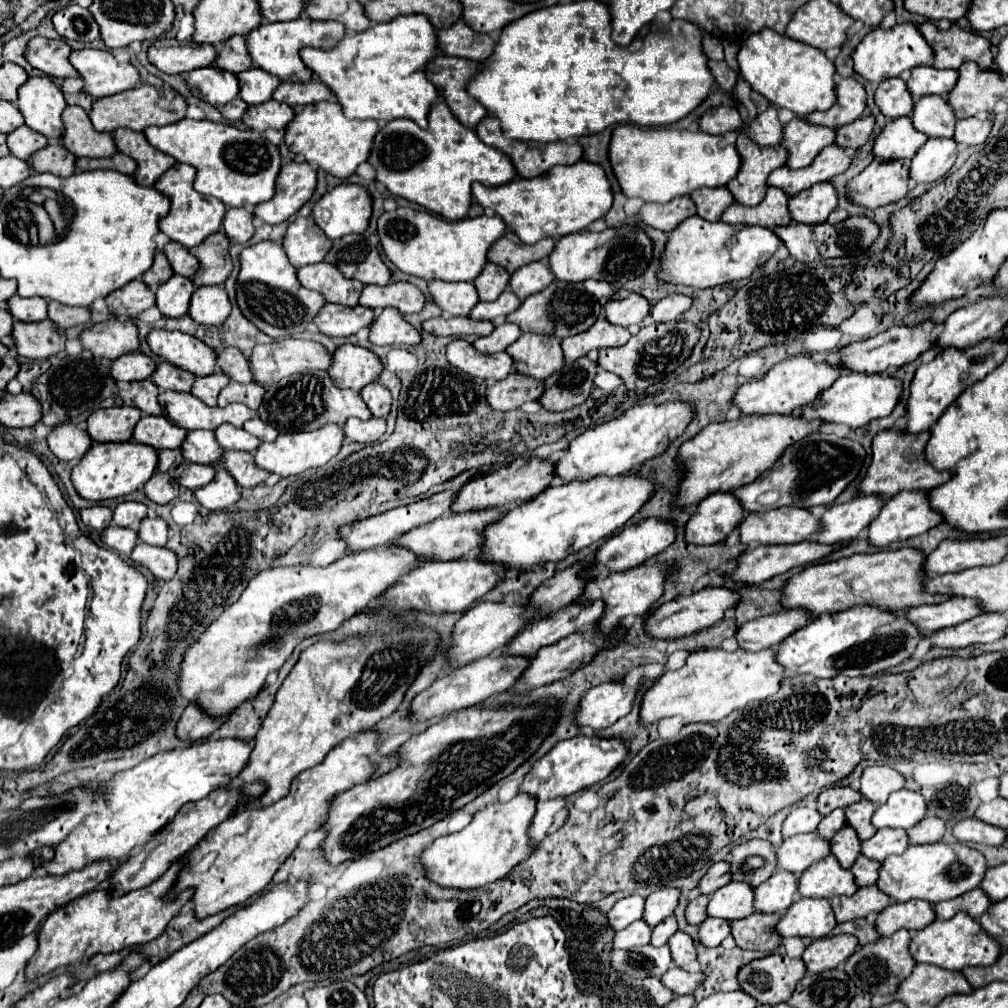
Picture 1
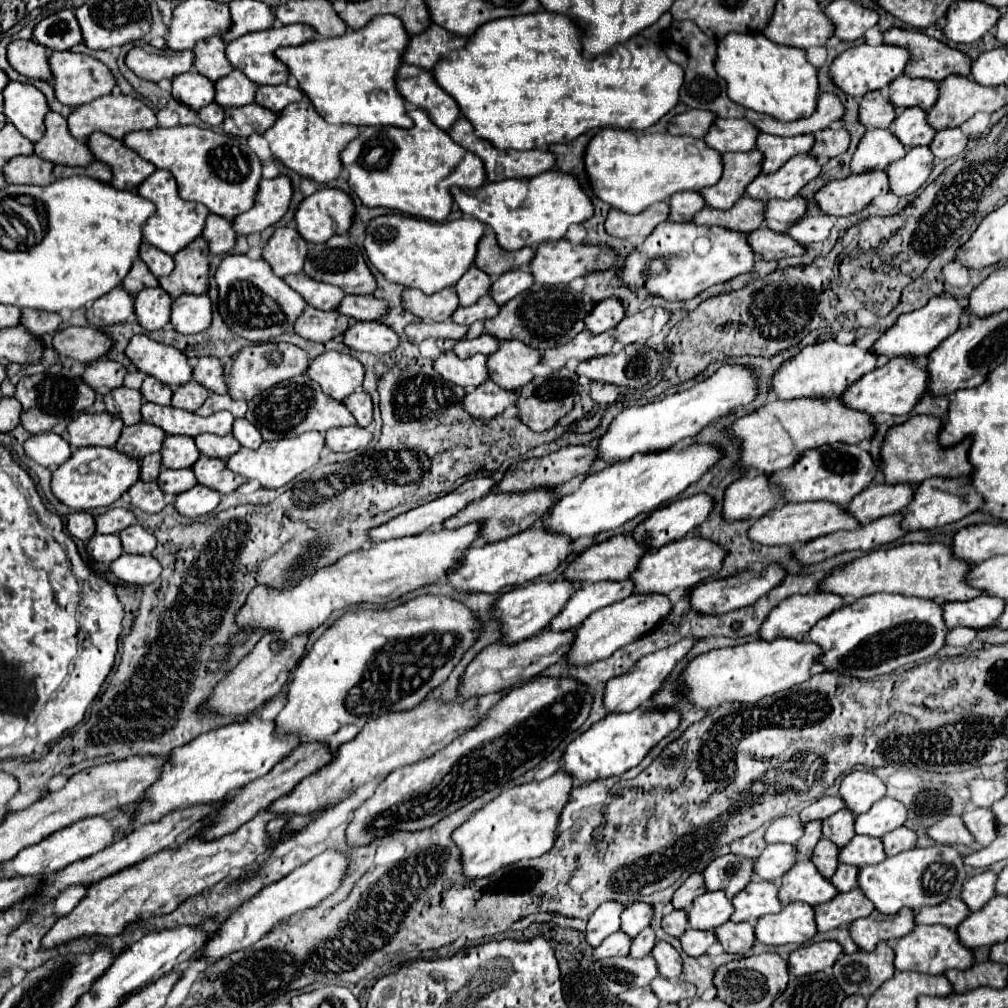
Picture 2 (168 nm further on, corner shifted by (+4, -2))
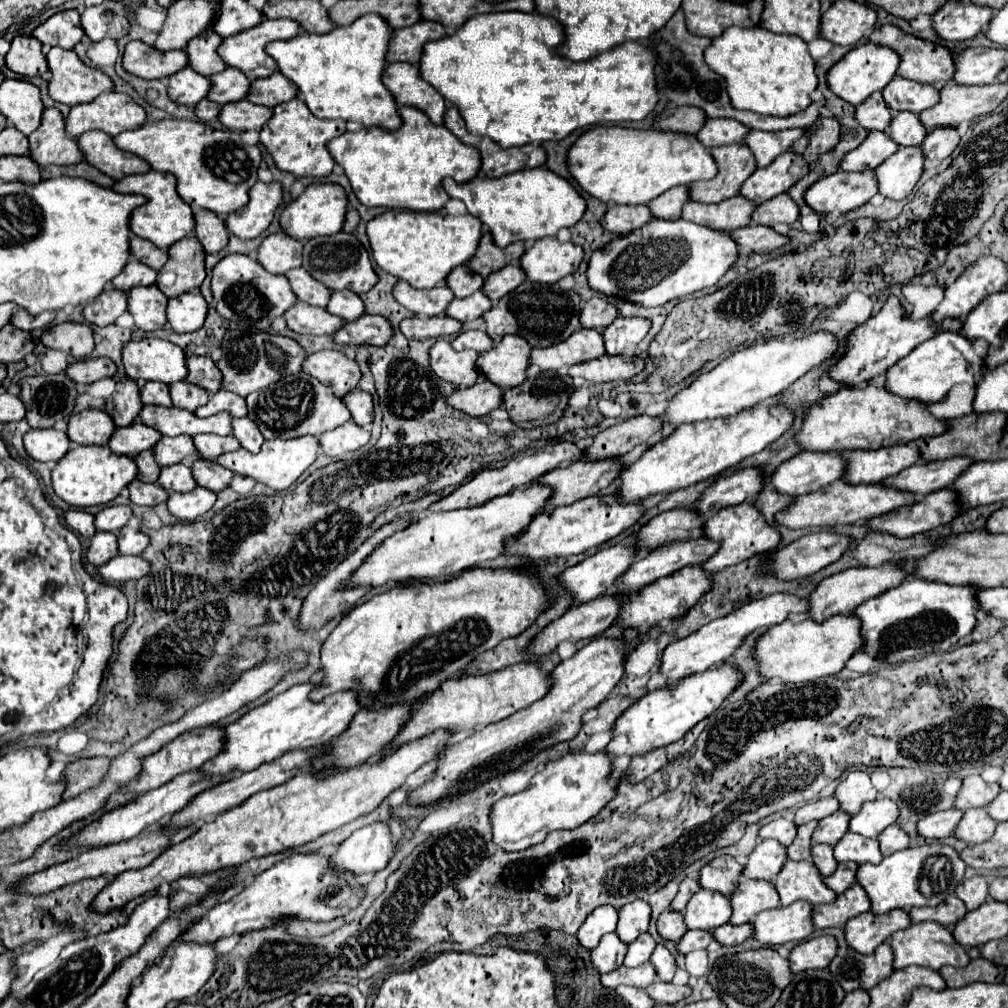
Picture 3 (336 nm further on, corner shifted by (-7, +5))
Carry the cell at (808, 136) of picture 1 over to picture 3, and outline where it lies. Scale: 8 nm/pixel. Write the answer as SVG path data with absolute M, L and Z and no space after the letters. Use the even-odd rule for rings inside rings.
M751 130L751 134L745 136L745 144L755 154L757 166L767 168L777 156L783 152L789 152L793 142L799 140L805 134L805 130L783 130L783 132L763 132L763 130Z

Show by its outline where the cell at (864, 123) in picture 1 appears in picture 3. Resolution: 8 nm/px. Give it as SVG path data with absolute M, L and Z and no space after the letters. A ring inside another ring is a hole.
M819 118L809 130L809 144L805 148L807 154L827 154L841 140L841 126L835 118Z

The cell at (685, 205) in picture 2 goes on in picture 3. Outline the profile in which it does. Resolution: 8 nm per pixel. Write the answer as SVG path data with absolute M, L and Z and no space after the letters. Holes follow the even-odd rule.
M675 186L667 190L663 196L657 196L655 200L651 200L647 206L651 208L651 212L655 212L655 218L663 218L663 220L681 218L681 210L685 202L691 200L687 190L689 190L687 186Z

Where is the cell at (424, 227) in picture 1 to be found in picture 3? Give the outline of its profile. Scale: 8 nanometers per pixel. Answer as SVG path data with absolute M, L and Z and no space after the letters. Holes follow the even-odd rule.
M387 210L367 222L373 260L389 274L407 280L415 288L433 288L445 282L449 272L475 254L481 240L481 220L467 216L445 216L439 212Z

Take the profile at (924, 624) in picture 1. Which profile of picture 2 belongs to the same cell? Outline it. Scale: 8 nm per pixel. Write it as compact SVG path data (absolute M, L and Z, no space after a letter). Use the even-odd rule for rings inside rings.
M982 595L970 601L954 601L946 603L944 609L944 621L948 629L954 627L972 627L972 629L986 629L992 627L998 619L998 615L1004 611L1004 599L996 599L992 595Z

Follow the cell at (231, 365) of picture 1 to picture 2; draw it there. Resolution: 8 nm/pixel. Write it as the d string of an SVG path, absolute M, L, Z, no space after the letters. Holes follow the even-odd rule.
M198 357L198 363L192 371L192 379L196 383L202 383L202 387L206 387L210 393L224 395L228 389L226 389L222 371L224 369L216 357Z

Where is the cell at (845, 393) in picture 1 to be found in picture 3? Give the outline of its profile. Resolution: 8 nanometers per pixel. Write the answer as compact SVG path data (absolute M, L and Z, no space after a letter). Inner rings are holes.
M941 332L925 342L921 342L913 352L901 358L895 366L887 370L885 390L897 394L905 400L917 400L921 404L933 404L945 398L945 394L961 382L975 384L977 372L983 370L983 358L987 354L987 344L983 340L967 342L957 332Z

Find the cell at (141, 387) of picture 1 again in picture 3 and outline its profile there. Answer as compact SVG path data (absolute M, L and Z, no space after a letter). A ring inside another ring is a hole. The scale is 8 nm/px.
M123 380L117 382L115 394L111 398L111 410L115 412L113 420L117 426L129 426L137 420L139 412L143 410L141 396L139 396L139 384L135 380Z

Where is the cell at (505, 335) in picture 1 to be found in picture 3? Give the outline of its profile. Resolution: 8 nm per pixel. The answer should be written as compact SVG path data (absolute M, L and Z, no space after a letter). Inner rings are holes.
M465 330L465 332L459 332L459 336L453 340L453 346L457 350L473 348L479 354L483 354L483 352L491 350L495 346L495 342L487 336L487 332L481 332L481 330Z

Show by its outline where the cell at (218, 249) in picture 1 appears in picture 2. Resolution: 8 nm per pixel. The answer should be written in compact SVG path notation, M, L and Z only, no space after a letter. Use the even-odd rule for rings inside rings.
M198 237L174 257L174 271L168 277L160 277L160 287L172 297L184 293L202 295L208 291L208 243Z

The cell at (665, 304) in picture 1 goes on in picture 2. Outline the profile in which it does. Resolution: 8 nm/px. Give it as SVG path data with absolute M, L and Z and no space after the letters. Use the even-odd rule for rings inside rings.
M650 307L642 313L636 313L632 317L624 317L618 327L614 327L612 337L616 339L618 345L626 347L630 343L642 343L648 337L660 333L660 329L666 325L670 313L660 309L660 307Z

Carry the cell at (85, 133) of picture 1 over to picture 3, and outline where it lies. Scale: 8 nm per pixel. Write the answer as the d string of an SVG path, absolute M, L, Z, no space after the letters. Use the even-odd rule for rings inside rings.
M47 108L43 112L43 122L39 130L29 136L31 152L29 156L41 166L47 164L77 164L85 158L77 138L65 132L65 116L57 108Z

